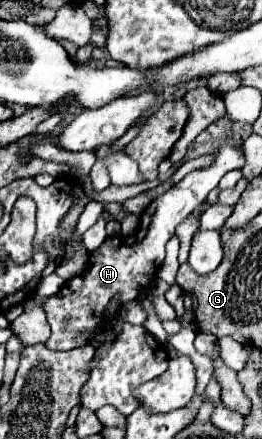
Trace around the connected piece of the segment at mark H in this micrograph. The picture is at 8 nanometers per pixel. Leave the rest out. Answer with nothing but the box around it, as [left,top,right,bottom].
[42,139,244,351]

